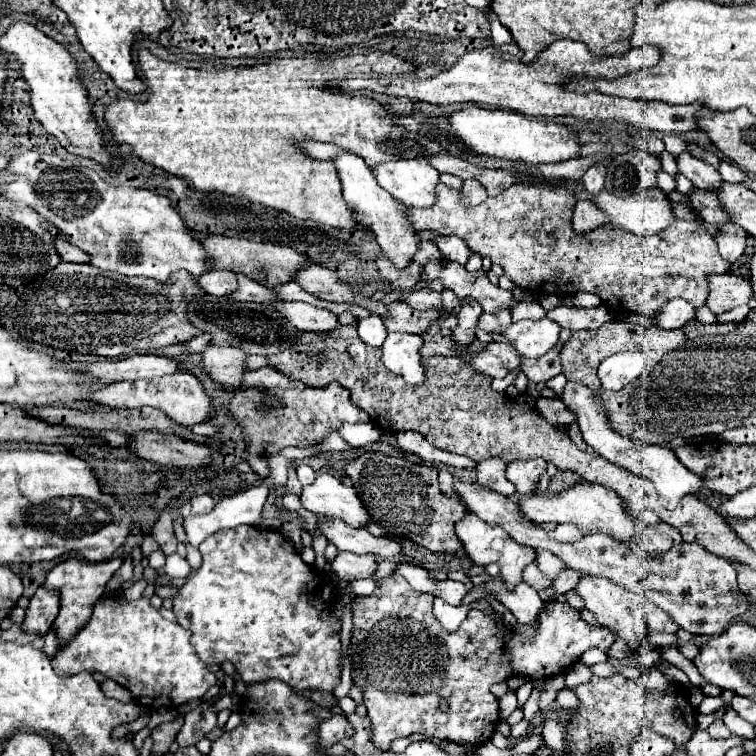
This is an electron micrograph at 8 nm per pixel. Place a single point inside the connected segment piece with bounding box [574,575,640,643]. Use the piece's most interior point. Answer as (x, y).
(609, 602)

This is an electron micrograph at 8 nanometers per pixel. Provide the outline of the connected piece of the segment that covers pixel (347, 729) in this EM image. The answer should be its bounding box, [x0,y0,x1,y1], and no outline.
[318,715,352,747]

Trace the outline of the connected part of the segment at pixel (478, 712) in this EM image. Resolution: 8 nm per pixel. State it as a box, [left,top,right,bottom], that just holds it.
[352,575,614,751]

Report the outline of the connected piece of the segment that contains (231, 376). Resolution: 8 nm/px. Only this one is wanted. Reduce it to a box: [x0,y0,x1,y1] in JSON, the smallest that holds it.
[200,345,246,387]

